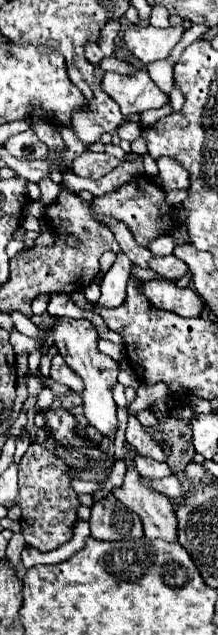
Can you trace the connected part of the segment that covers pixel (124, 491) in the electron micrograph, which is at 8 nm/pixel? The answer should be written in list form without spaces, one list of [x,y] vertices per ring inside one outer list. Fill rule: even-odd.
[[[134,453],[126,457],[126,477],[124,487],[116,489],[116,497],[124,501],[124,505],[132,511],[136,511],[142,517],[144,533],[148,539],[164,539],[164,541],[176,541],[176,515],[174,507],[168,497],[162,493],[156,493],[148,487],[144,487],[138,481],[138,471],[134,467]]]

